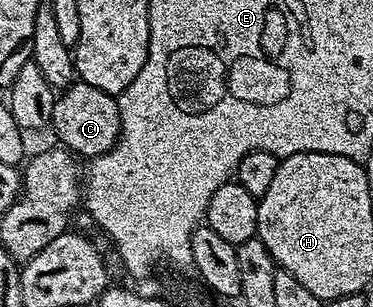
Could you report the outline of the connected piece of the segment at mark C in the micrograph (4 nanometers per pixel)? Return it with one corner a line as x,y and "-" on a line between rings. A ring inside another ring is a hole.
81,81
71,83
55,98
50,122
52,131
58,134
57,142
86,161
108,153
118,144
118,137
122,134
117,98
104,93
104,89
96,89
96,85

